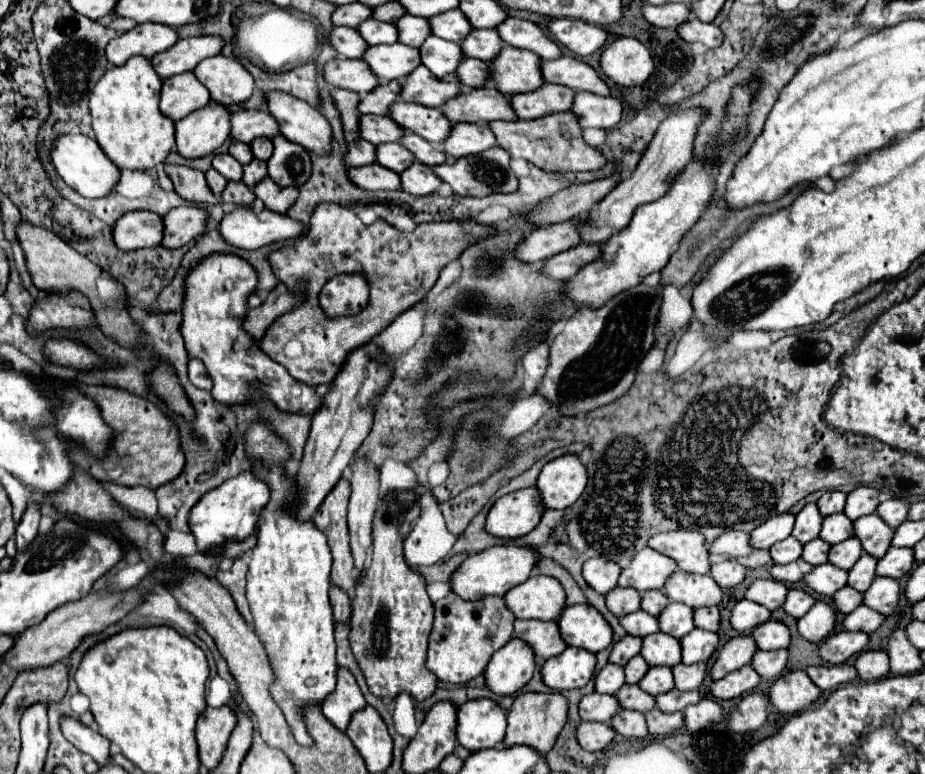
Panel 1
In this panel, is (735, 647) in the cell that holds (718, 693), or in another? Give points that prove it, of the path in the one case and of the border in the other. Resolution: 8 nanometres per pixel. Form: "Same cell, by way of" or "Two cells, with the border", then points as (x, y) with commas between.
Two cells, with the border (713, 681), (721, 680), (722, 678), (724, 678), (724, 676), (730, 674), (730, 672), (735, 672), (736, 670), (742, 668), (742, 666), (750, 665)

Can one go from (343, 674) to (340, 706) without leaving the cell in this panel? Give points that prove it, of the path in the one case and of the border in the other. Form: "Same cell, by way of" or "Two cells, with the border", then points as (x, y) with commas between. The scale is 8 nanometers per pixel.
Same cell, by way of (339, 690)

